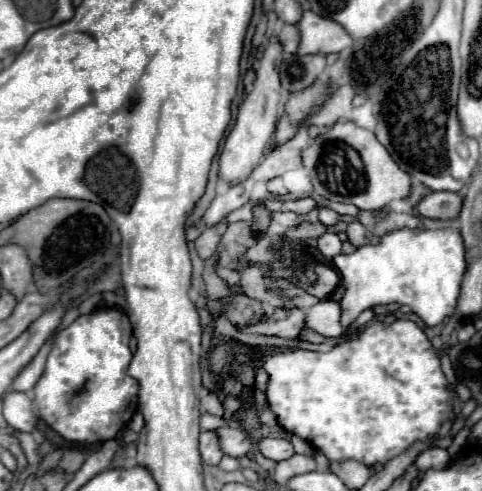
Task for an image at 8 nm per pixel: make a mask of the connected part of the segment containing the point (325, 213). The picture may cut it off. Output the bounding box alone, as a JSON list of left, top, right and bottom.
[319,208,341,226]

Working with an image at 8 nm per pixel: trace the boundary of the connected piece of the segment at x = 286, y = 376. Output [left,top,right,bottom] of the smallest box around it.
[263,320,453,466]

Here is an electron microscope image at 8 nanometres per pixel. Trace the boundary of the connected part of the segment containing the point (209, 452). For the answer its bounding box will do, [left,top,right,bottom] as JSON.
[199,430,223,464]

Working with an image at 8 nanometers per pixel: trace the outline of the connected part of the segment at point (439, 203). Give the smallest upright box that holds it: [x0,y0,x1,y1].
[415,192,463,220]

